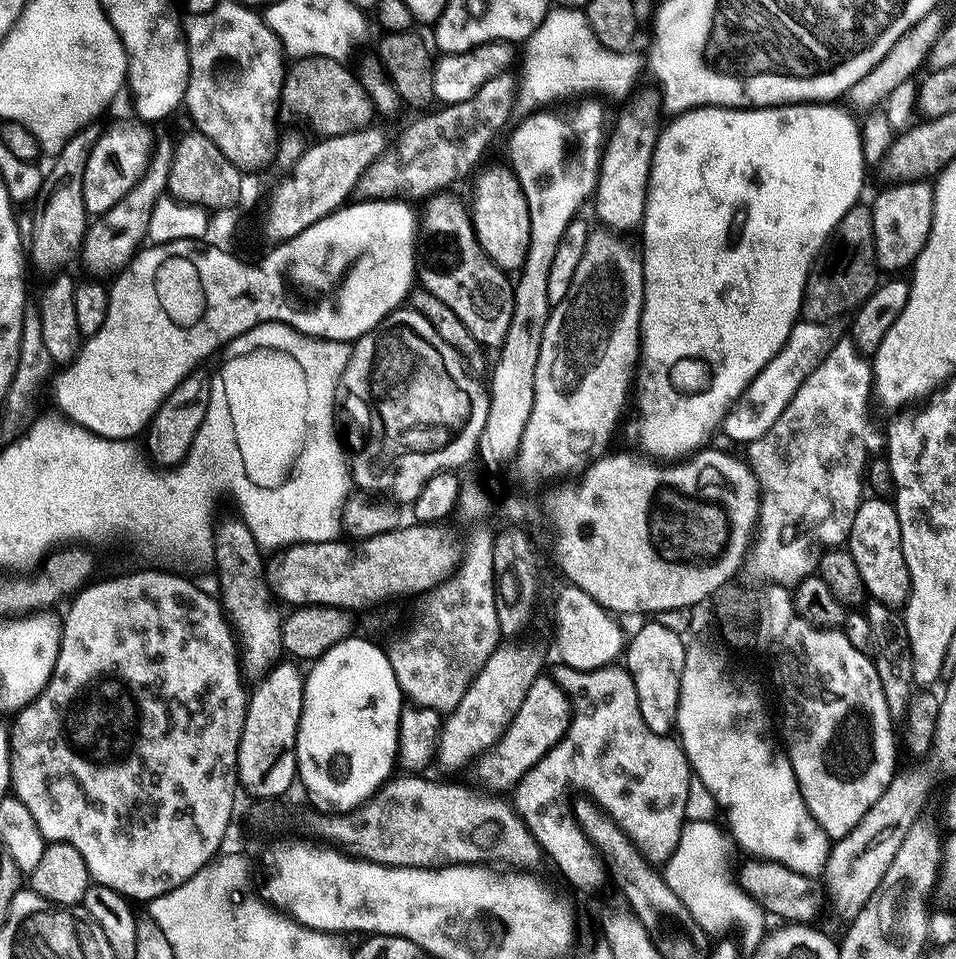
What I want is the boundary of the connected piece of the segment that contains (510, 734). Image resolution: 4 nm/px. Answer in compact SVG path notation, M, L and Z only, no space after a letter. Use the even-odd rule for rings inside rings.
M540 675L534 686L530 686L526 702L522 702L518 714L514 714L510 726L490 750L497 786L508 790L515 789L519 780L564 737L564 731L571 719L572 706L568 695L560 689L551 675Z

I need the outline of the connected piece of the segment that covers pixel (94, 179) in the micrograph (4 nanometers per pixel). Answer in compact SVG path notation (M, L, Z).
M131 119L105 127L98 142L92 147L84 175L84 205L89 217L95 218L110 210L110 206L121 200L144 177L144 171L148 169L148 161L152 159L154 151L152 132L148 129L151 127L139 119Z

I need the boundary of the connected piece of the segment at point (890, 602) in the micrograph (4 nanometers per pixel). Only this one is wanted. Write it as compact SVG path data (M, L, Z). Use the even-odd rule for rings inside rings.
M875 498L865 499L854 514L846 551L858 565L858 574L866 586L868 596L877 604L885 604L893 610L903 609L912 592L910 570L902 554L902 530L895 507L889 501Z

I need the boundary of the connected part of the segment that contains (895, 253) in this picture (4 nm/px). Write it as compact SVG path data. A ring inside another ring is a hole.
M913 182L911 184L892 184L885 192L876 196L876 201L871 201L870 207L874 218L874 238L876 239L876 263L888 274L896 274L899 268L907 269L915 265L918 254L926 246L926 238L932 229L932 201L934 188L928 182Z

